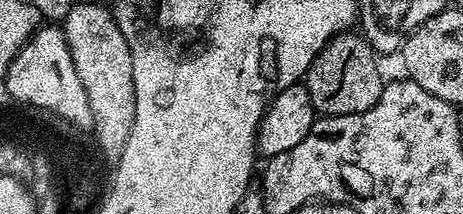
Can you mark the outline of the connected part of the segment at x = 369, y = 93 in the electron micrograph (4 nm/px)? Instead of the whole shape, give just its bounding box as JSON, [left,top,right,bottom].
[302,32,386,116]

